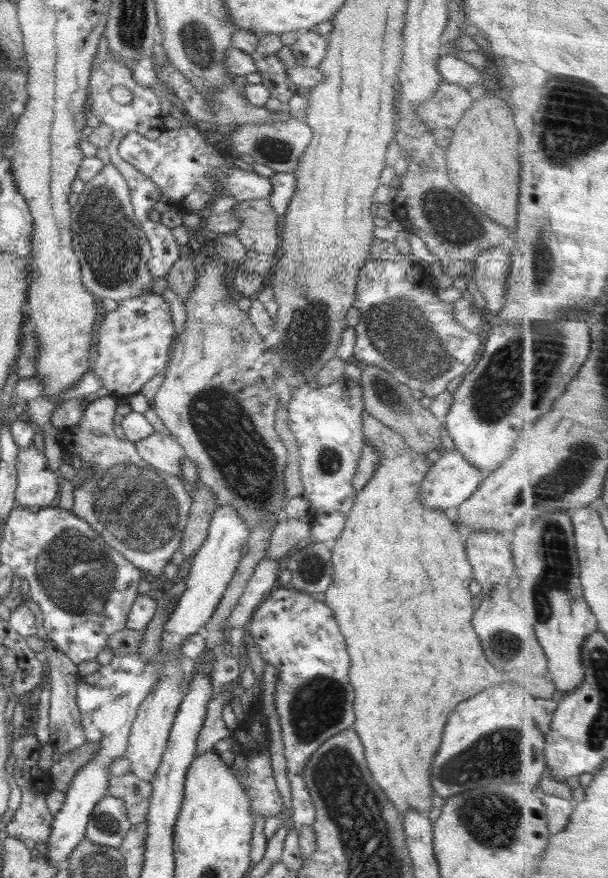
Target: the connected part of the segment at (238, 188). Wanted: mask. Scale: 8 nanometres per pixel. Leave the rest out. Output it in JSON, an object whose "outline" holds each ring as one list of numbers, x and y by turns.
{"outline":[[190,121,178,130,166,129,156,139,149,139,135,131,125,132,118,148,122,160,150,178,160,189,160,194,166,196,174,207,188,213,193,210,202,211,211,200,218,199,220,194,229,194,239,202,267,199,272,192,272,183,268,177,233,167,228,159,218,155,208,136]]}

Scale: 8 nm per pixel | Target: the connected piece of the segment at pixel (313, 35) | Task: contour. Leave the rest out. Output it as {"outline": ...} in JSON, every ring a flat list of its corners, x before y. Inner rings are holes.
{"outline":[[314,30,298,31,296,42,289,46,296,59,298,67,318,67,328,52,326,36,319,35]]}

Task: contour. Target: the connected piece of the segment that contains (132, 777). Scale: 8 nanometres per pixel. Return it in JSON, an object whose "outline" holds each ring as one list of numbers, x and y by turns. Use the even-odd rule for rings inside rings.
{"outline":[[122,755,109,766,108,795,124,801,127,819,132,825,147,820,152,794,151,781,138,778,126,755]]}

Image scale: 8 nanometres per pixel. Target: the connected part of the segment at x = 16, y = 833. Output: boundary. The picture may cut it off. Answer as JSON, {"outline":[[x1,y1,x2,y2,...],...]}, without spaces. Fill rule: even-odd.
{"outline":[[48,773,38,776,14,774,21,790,20,807,10,813,3,824,3,829,10,837,20,839,32,845,36,842,49,841,51,824,54,822,45,802,45,795,52,790,51,777],[36,786,44,786,42,790]]}

